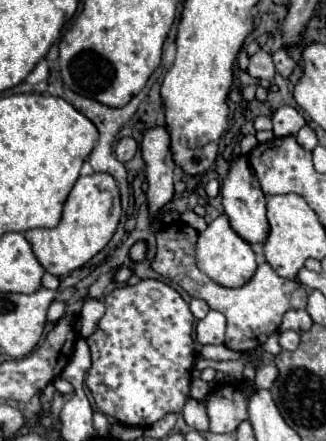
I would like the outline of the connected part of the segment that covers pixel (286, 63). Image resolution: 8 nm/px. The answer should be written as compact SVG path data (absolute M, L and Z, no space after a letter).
M284 49L272 53L272 59L274 59L274 65L276 65L276 71L278 71L282 77L288 77L288 75L294 71L294 67L296 67L296 63L292 61L292 57L290 57L288 51L284 51Z

